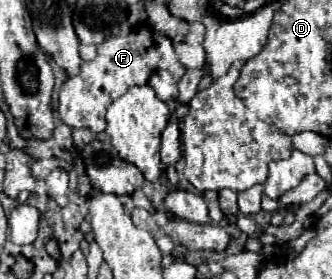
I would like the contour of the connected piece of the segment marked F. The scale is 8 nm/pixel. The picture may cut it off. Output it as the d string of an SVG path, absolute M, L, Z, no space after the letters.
M141 29L139 33L127 33L109 37L97 45L97 57L83 61L79 75L69 77L59 91L59 119L73 127L85 127L95 133L105 129L105 109L121 97L129 87L145 85L149 77L149 61L145 59L147 49L155 43L153 29Z

